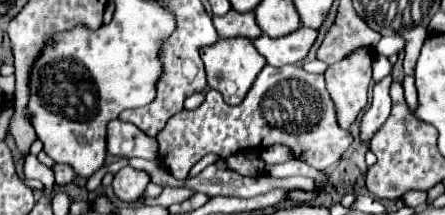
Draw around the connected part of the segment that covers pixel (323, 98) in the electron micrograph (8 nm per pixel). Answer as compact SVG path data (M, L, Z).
M264 66L238 106L228 106L218 90L210 90L200 108L174 114L156 136L160 158L172 176L188 178L192 166L210 152L228 158L242 150L284 144L296 158L304 160L312 168L326 170L336 164L352 144L350 132L338 126L336 114L330 106L332 100L322 74L308 74L302 66Z

